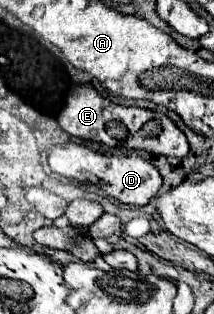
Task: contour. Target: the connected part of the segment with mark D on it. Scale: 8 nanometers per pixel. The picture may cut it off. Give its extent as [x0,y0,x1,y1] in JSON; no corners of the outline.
[48,142,162,206]

